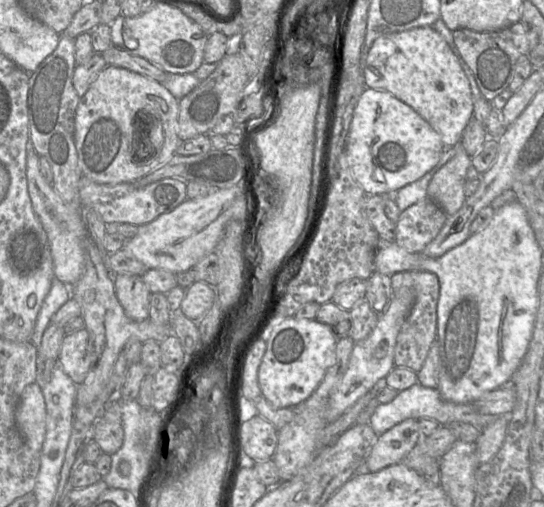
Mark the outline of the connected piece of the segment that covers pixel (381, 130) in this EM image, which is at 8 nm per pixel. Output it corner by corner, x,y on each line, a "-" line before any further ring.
366,87
355,107
346,142
346,155
353,178
366,194
394,195
400,188
429,172
445,148
436,130
411,106
387,90

